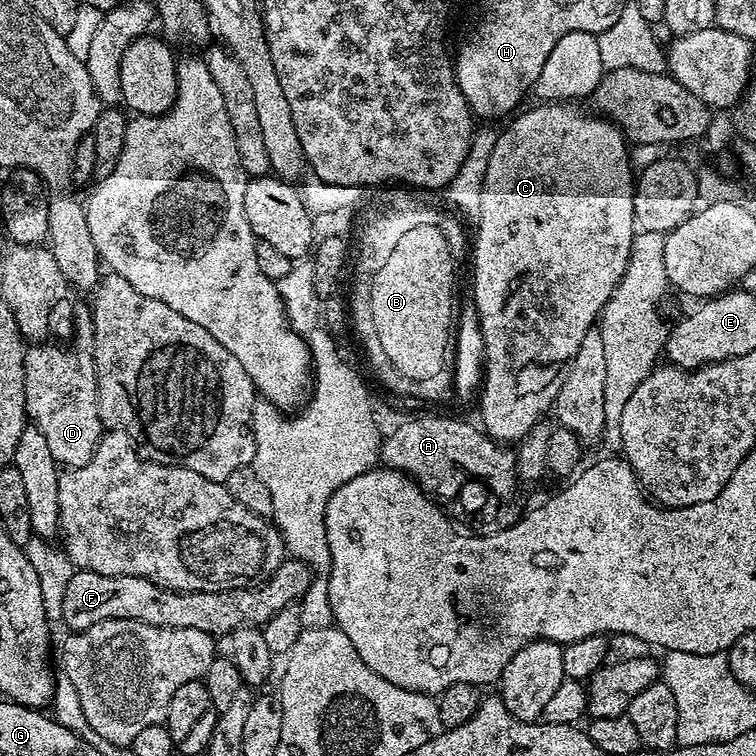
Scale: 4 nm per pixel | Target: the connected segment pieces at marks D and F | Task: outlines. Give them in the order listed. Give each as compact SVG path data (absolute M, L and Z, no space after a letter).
M84 306L76 312L76 349L73 352L48 343L33 343L25 351L24 411L35 428L42 430L57 465L65 469L81 468L90 462L102 435L91 307Z
M286 558L274 570L274 574L259 586L251 588L235 588L234 590L222 590L221 592L172 592L169 588L160 588L154 582L137 576L111 576L110 574L98 574L83 570L73 571L70 582L66 586L66 595L62 597L62 614L60 620L73 633L84 632L90 626L107 620L137 620L146 622L150 626L162 626L163 628L189 628L190 630L202 630L211 632L213 637L220 638L232 633L235 628L245 626L263 626L268 619L282 610L288 604L295 604L308 592L312 584L314 573L308 565L300 560Z

